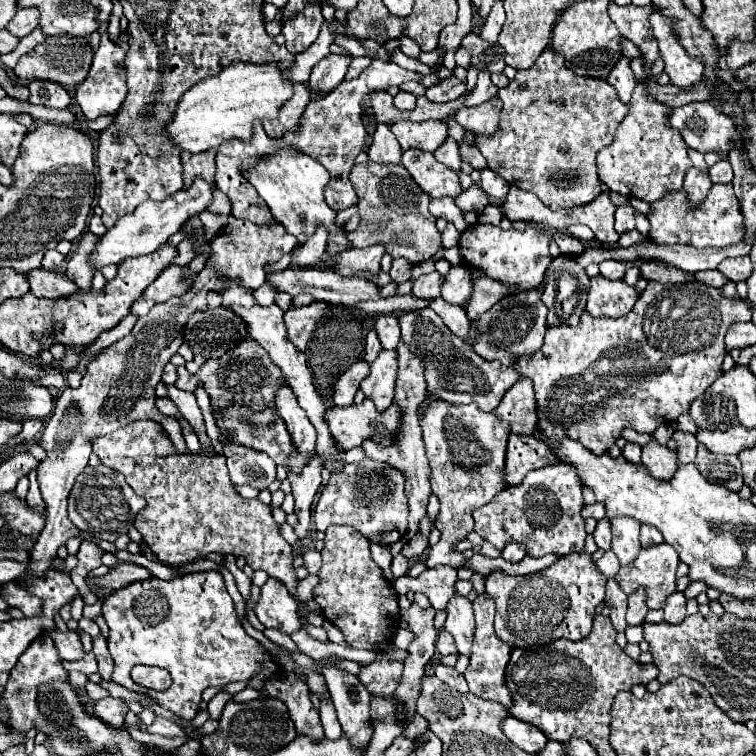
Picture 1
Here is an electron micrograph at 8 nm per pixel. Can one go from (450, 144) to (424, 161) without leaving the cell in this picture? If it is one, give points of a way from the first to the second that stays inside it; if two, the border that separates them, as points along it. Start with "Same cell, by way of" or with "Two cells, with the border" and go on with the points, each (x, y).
Two cells, with the border (433, 152), (433, 155), (441, 163), (443, 163), (443, 165), (449, 166), (449, 169), (455, 171), (455, 173), (459, 176), (459, 181), (462, 189)

